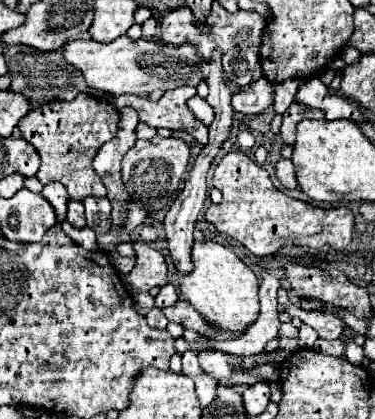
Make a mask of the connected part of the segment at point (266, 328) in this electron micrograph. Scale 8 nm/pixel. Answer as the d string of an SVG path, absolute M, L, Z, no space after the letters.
M266 273L260 283L260 317L258 321L242 335L230 341L212 341L212 349L222 349L232 355L250 357L264 351L266 343L278 337L278 329L282 325L278 317L278 301L276 291L280 287L280 281Z

